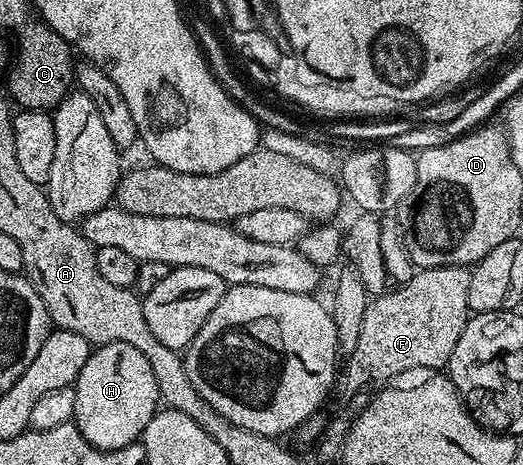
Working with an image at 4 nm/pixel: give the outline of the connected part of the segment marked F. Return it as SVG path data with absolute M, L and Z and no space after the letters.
M462 265L433 267L420 269L414 275L416 277L409 278L400 289L388 288L387 292L372 296L368 300L365 315L361 319L361 335L357 339L357 347L353 347L353 351L346 354L345 364L341 369L341 389L343 385L345 396L355 397L358 393L365 392L370 385L382 386L384 383L394 382L391 380L398 373L407 373L410 369L446 370L453 355L453 347L457 347L457 339L461 339L461 331L465 331L469 320L471 269Z

